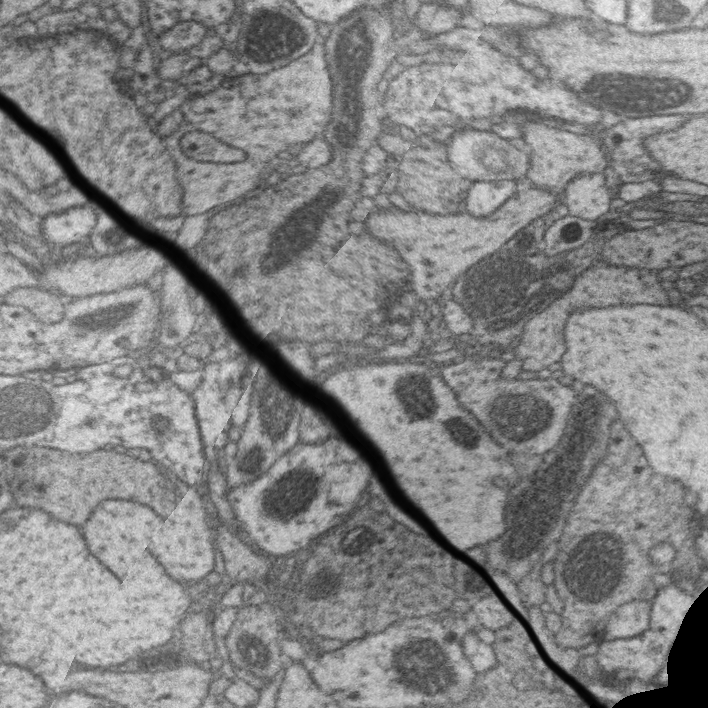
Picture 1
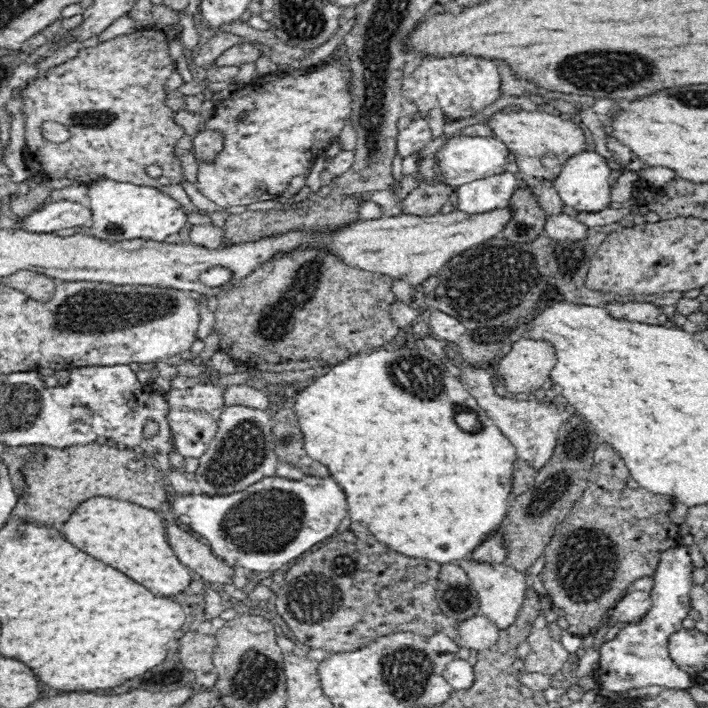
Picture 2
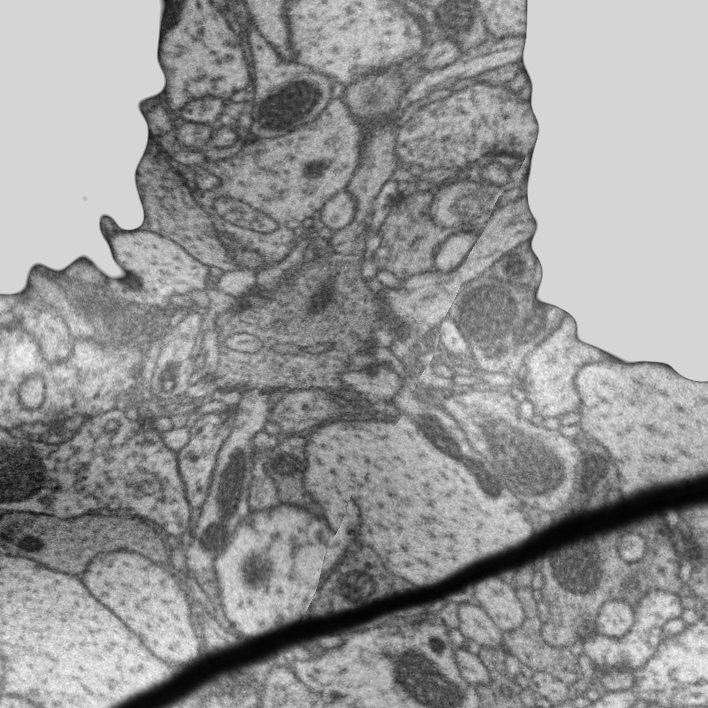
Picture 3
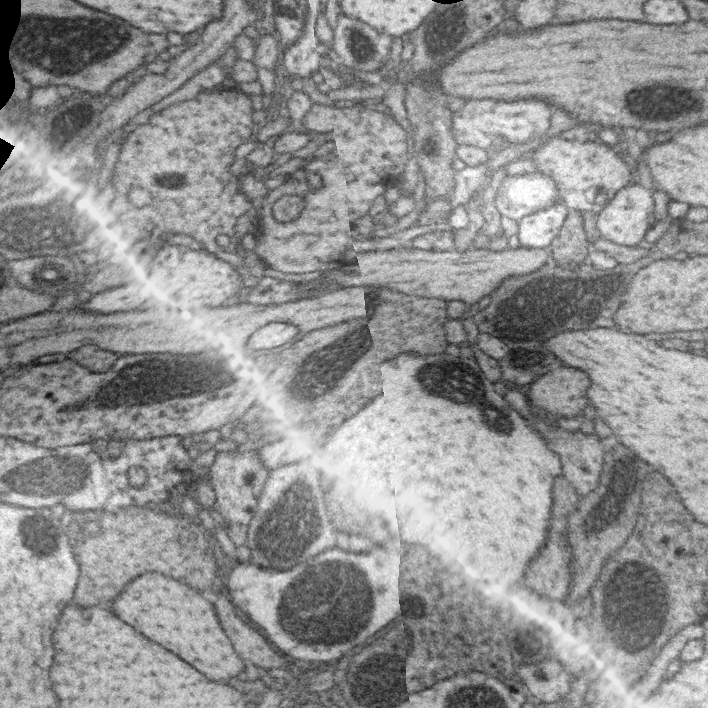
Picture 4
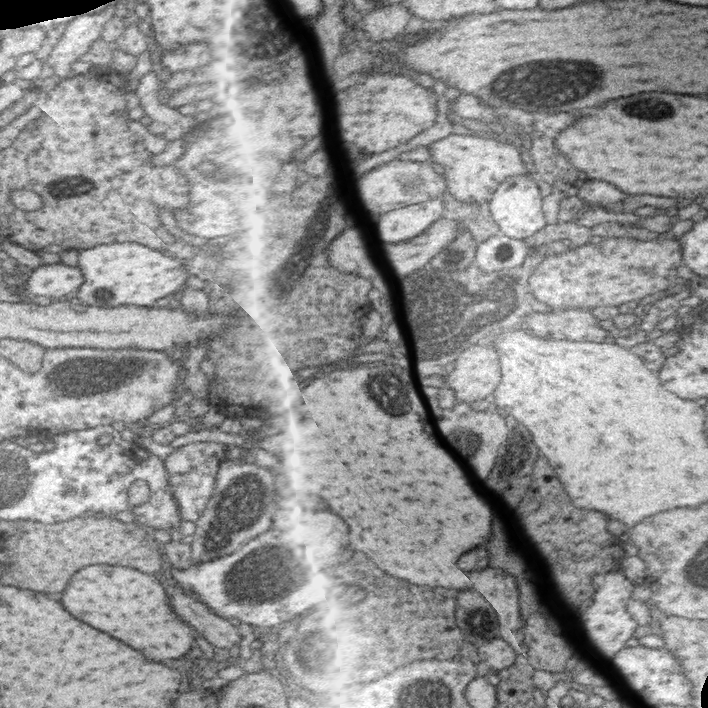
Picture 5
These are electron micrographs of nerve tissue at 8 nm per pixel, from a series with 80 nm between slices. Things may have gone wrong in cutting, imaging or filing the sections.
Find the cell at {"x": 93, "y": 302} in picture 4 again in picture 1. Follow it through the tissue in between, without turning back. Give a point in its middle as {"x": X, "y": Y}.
{"x": 68, "y": 228}

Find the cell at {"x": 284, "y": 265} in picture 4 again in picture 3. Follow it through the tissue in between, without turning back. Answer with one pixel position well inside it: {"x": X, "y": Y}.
{"x": 292, "y": 179}

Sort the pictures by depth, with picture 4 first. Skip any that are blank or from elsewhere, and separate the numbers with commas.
4, 2, 5, 1, 3

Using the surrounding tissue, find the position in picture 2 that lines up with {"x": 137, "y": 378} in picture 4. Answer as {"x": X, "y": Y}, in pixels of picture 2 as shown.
{"x": 74, "y": 307}

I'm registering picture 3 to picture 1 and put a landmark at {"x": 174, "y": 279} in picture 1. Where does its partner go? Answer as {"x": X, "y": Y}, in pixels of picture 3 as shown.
{"x": 175, "y": 344}

